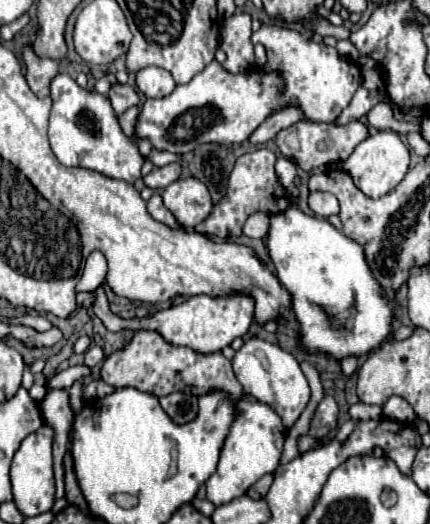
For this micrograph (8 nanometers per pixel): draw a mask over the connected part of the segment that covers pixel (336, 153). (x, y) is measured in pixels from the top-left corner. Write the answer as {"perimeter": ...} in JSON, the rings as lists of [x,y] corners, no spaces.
{"perimeter":[[[298,121],[296,125],[282,129],[276,135],[276,143],[282,155],[296,161],[302,171],[312,171],[324,167],[334,161],[346,161],[356,145],[368,137],[368,127],[360,121],[352,121],[348,125],[330,125],[330,123],[312,123],[312,121]]]}

